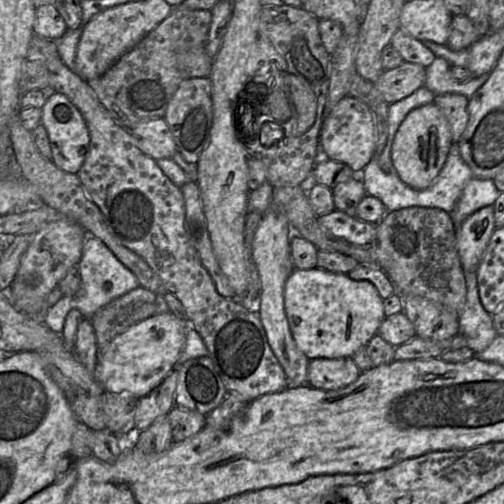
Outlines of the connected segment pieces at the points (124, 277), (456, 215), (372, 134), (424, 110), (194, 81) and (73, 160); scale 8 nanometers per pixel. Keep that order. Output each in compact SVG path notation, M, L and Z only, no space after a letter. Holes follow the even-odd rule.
M86 236L77 267L81 276L80 291L74 297L62 296L56 304L48 309L44 316L44 324L60 335L63 331L65 318L71 309L78 309L83 318L90 319L102 306L140 286L135 275L95 236ZM105 283L110 284L108 289L104 288Z
M473 177L465 186L454 210L450 213L450 217L455 225L455 234L456 229L466 218L481 208L493 205L500 193L492 179Z
M351 95L343 97L323 119L319 146L322 157L343 163L356 174L361 173L376 150L376 129L368 106Z
M433 102L411 110L400 124L391 148L391 160L399 178L407 186L422 190L438 176L452 145L449 123Z
M209 77L184 79L170 99L163 117L174 137L177 151L188 163L196 164L210 134L213 119L211 91Z
M53 93L41 108L41 124L46 129L52 151L52 162L61 170L77 174L86 157L90 136L79 110L61 93Z

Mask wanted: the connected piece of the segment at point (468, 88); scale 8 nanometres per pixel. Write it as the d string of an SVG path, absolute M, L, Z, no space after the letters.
M443 58L435 60L425 68L425 87L434 95L453 93L470 98L487 81L489 74L472 77L465 83L457 82L450 73L451 65Z

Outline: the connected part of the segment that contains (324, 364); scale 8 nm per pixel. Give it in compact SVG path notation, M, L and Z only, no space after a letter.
M352 357L316 358L309 361L307 381L317 389L338 390L352 384L360 374Z

